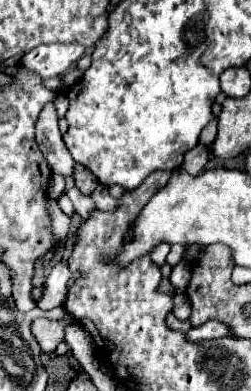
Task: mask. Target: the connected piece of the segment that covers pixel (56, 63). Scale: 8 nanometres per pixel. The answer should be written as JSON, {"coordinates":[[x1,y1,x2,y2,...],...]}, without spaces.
{"coordinates":[[39,45,21,58,20,65,41,75,41,79,51,79,73,67,83,57,83,53,85,47,81,45]]}

